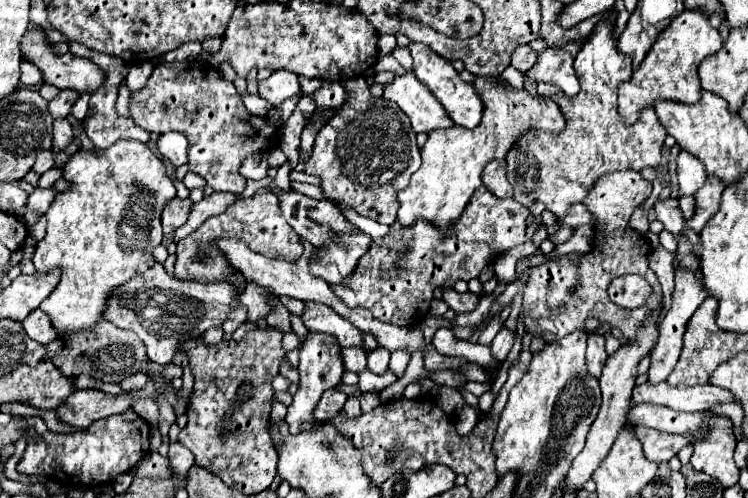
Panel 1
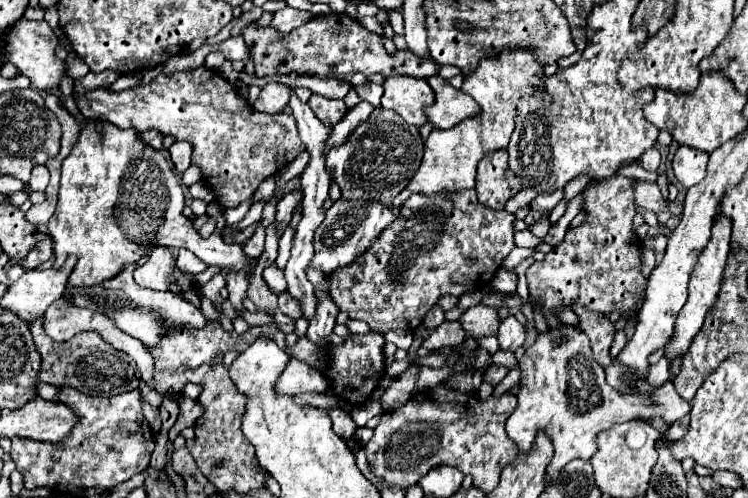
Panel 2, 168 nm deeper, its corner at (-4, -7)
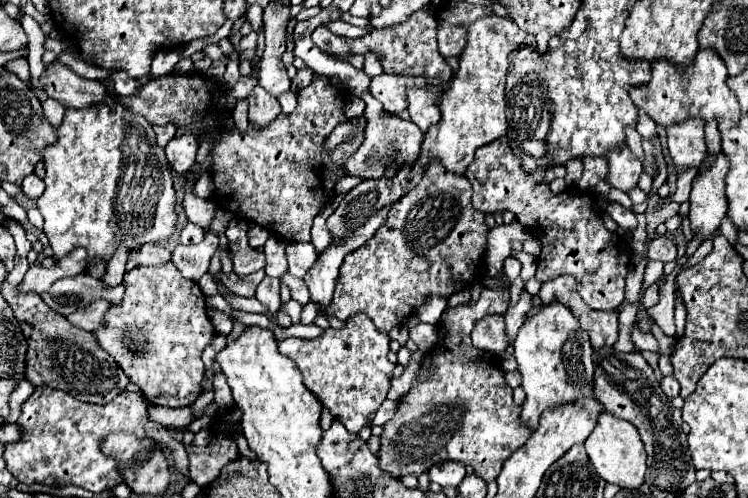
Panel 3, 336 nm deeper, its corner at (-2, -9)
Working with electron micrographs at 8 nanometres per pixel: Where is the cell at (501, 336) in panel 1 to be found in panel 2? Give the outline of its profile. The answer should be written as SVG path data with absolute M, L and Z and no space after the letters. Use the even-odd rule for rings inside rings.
M506 317L502 323L500 323L500 329L498 329L498 343L500 343L500 349L510 349L510 351L516 351L522 347L526 339L526 329L524 325L514 317Z

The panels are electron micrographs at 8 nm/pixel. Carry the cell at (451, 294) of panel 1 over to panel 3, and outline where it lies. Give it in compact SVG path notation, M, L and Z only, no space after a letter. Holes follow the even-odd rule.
M488 315L488 317L480 319L472 331L472 343L474 343L474 347L478 347L482 351L490 351L494 355L504 353L508 347L508 337L504 333L504 317Z

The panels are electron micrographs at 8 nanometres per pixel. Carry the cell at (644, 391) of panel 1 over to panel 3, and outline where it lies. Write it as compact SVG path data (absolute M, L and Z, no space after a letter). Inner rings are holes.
M550 303L536 315L526 319L514 341L514 357L518 361L522 389L526 393L520 421L530 431L536 429L542 411L566 403L594 399L592 351L594 349L588 341L586 331L580 329L580 323L572 315L572 311L568 307L562 307L560 303Z

